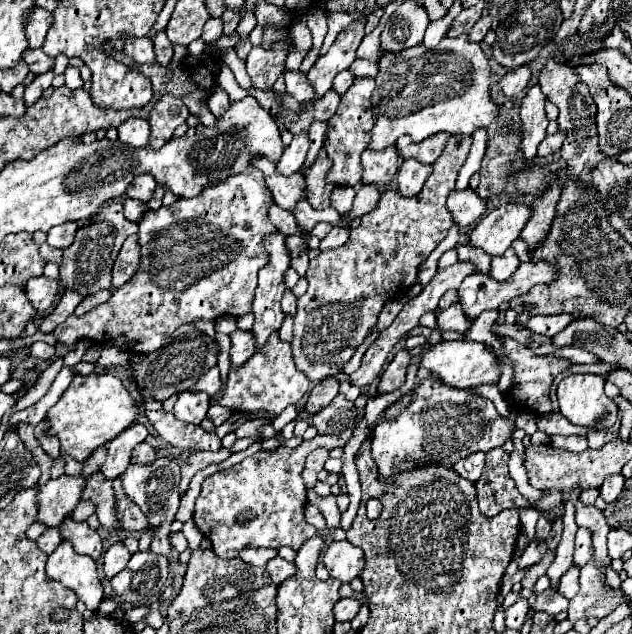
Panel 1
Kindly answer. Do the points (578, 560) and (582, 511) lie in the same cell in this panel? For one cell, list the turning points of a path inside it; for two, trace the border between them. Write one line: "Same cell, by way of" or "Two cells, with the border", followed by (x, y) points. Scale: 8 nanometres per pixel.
Two cells, with the border (578, 527), (585, 527), (586, 529), (589, 529), (591, 531), (591, 540), (593, 547), (592, 559)

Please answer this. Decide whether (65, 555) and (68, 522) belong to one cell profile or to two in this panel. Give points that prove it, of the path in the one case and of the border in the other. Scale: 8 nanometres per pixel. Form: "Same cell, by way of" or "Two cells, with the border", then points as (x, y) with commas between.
Two cells, with the border (64, 541), (70, 542), (75, 552), (78, 552), (82, 555), (89, 555), (96, 561)

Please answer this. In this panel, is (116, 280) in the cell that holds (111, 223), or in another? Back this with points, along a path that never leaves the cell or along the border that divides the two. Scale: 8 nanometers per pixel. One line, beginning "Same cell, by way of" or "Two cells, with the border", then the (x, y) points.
Two cells, with the border (111, 288), (111, 274), (115, 258), (117, 257), (119, 250), (122, 248), (124, 241), (129, 236), (136, 234)

